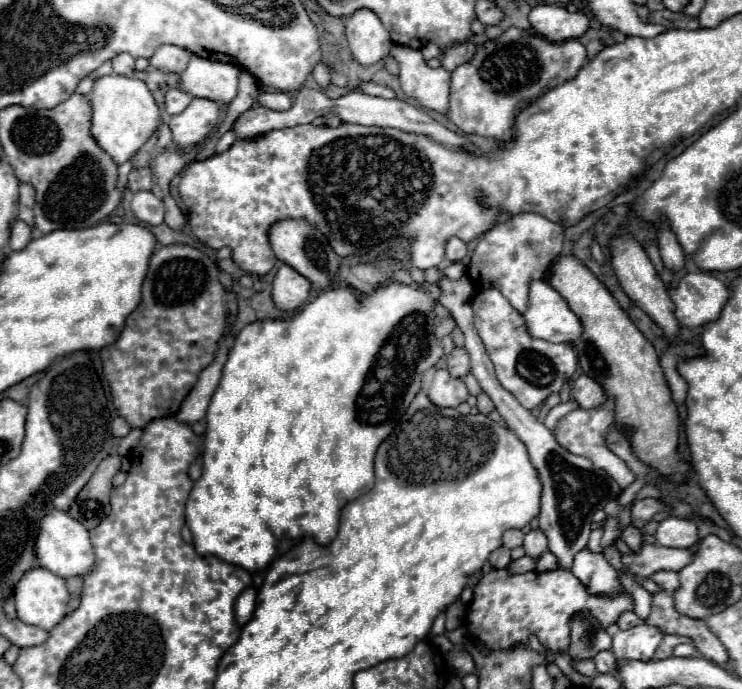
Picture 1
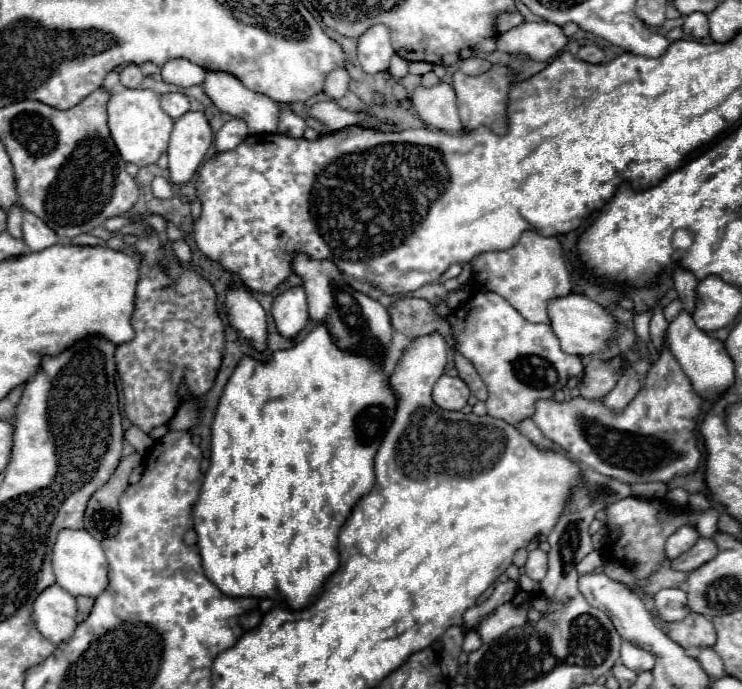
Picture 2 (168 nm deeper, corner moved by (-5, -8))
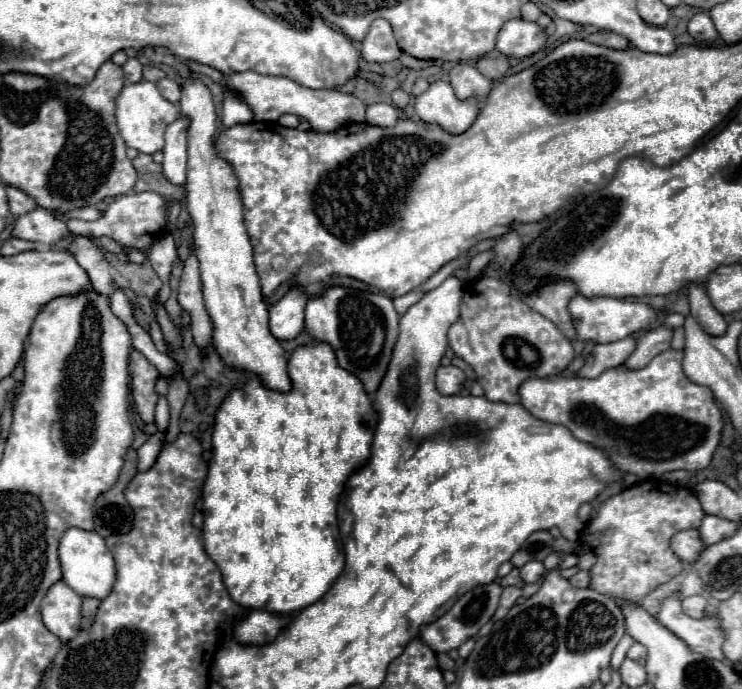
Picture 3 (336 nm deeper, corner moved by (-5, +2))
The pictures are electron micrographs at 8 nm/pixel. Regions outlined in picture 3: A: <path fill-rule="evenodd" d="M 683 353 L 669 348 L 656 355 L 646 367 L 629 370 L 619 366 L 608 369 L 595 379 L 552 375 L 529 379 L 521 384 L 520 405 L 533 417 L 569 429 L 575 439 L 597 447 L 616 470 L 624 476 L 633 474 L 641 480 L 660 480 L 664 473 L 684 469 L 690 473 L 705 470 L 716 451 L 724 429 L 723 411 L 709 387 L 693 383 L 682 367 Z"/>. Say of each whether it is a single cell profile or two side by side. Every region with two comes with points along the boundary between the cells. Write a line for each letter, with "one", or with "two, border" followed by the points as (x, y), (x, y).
A: one

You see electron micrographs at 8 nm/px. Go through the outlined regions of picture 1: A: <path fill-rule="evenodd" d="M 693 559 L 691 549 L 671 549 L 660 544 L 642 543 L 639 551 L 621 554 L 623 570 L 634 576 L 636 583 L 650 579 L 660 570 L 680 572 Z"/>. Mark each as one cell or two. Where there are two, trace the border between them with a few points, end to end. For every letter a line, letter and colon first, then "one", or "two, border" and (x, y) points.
A: one

